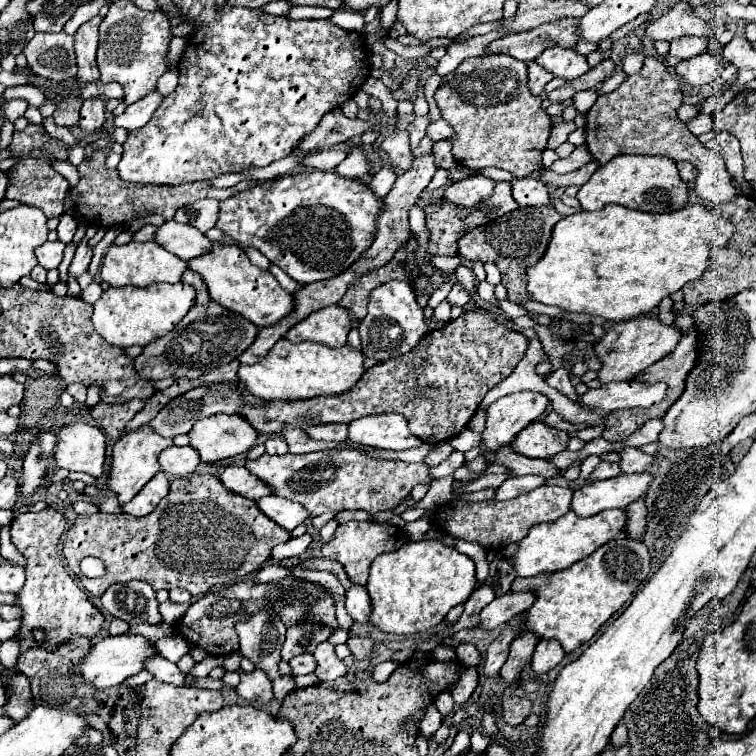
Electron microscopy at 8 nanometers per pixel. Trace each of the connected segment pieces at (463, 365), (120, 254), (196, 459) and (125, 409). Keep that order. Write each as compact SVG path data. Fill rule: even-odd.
M484 309L468 311L446 327L430 331L428 337L424 337L412 353L400 357L400 361L378 363L364 371L358 383L346 393L298 401L270 401L268 406L262 407L246 403L238 409L238 415L250 421L258 433L278 435L286 425L308 429L310 425L352 423L366 415L394 411L406 417L408 429L418 439L428 445L440 445L466 429L468 421L480 407L484 393L514 371L526 349L528 339L522 333L498 323ZM422 387L438 389L438 397L430 399L430 405L424 405L424 397L420 395Z
M130 241L128 245L112 245L108 249L100 267L100 277L108 281L112 287L122 287L122 285L148 287L152 283L178 283L186 267L188 267L186 261L180 261L176 255L162 249L156 241L148 243Z
M172 445L158 455L158 463L164 473L176 475L176 477L186 477L196 471L196 467L200 463L200 455L190 445L186 445L186 447Z
M128 401L128 405L106 405L106 403L98 403L90 411L90 415L98 423L98 427L112 441L116 441L122 435L124 425L144 407L144 403L146 401Z

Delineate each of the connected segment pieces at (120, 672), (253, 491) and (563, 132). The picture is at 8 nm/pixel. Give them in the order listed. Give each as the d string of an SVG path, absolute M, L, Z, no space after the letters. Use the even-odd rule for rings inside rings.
M118 635L118 637L106 637L104 641L92 645L90 653L80 665L80 671L86 681L96 685L98 689L108 689L114 685L120 685L124 679L140 673L144 669L144 663L158 655L156 647L142 635Z
M226 467L220 473L220 481L226 489L244 495L248 499L260 499L272 495L272 487L266 485L262 479L252 475L246 467Z
M564 120L556 126L553 126L548 140L547 148L555 150L560 145L568 140L571 132L576 130L576 125L573 121L565 122Z

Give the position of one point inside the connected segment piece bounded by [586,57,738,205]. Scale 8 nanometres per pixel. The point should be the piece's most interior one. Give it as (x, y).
(639, 118)

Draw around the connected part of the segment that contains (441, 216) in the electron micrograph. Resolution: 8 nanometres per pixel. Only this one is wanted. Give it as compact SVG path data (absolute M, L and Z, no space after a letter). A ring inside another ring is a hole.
M496 183L494 185L494 191L492 191L492 197L484 199L482 203L479 203L473 207L462 207L450 203L450 201L432 201L424 207L424 213L426 213L426 229L430 233L430 239L428 239L428 249L426 249L426 261L430 263L432 257L436 255L446 255L446 257L452 257L458 255L457 241L468 231L480 227L480 225L486 225L490 221L494 221L496 217L502 217L510 211L514 211L518 205L510 193L510 183Z

